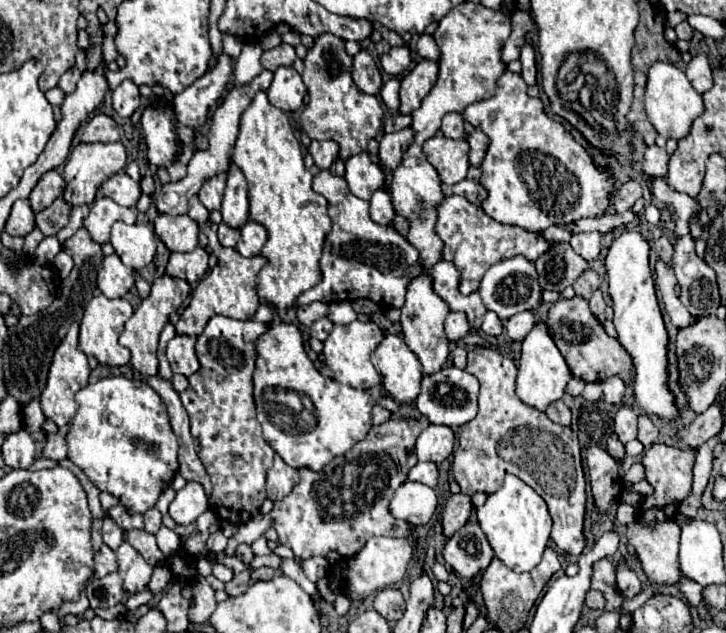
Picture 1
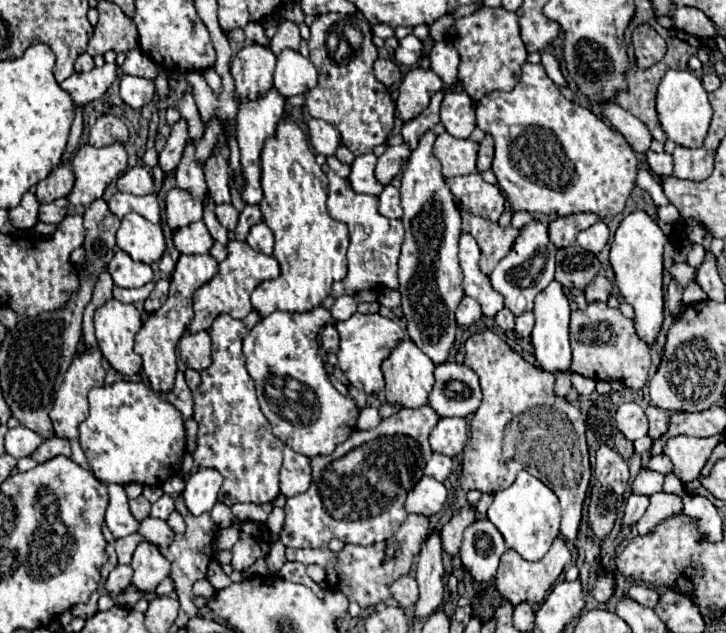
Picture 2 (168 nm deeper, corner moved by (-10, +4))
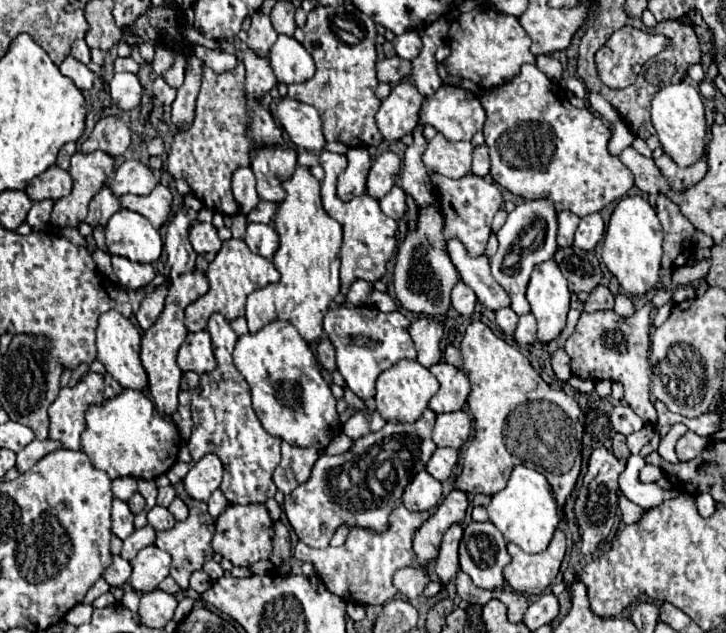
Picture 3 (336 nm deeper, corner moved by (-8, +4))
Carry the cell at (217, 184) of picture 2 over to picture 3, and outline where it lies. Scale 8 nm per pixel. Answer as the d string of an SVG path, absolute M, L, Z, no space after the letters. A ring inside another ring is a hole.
M242 63L222 75L204 67L194 121L174 135L168 153L170 175L174 179L184 179L204 207L228 217L240 213L240 207L232 195L232 173L250 165L250 141L262 141L262 145L286 145L282 131L268 109L254 105L254 109L246 113L246 101L242 101L244 81L246 77ZM246 117L250 117L250 133L246 133Z

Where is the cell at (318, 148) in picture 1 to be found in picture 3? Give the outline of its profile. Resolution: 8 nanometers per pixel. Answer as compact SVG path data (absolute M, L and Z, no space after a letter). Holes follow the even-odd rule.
M280 97L276 103L276 119L280 121L280 125L296 147L308 151L324 149L326 141L322 135L322 121L312 105L290 97Z

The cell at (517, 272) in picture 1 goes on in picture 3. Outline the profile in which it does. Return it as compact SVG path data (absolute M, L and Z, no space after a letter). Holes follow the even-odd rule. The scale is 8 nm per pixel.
M544 197L544 199L534 199L534 201L522 201L520 205L516 205L516 209L508 213L506 223L498 231L500 245L498 245L496 255L490 259L490 267L492 267L494 279L510 293L512 297L510 307L518 315L526 315L530 311L530 305L526 301L526 285L528 285L532 269L538 263L548 261L558 249L556 225L558 225L558 211L554 209L554 203L546 201Z

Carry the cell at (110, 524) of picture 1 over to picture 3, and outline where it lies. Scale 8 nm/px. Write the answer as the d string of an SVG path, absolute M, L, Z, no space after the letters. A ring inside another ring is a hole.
M114 499L112 503L112 533L120 539L126 539L134 531L134 515L130 513L128 505L120 499Z

